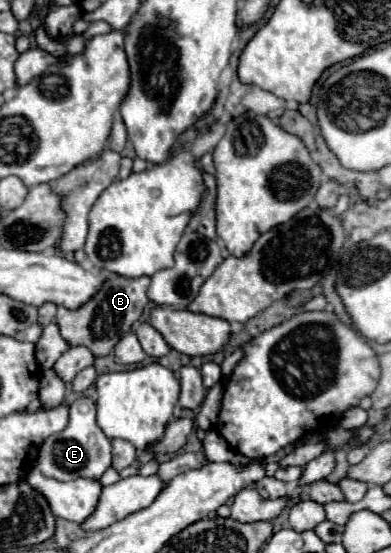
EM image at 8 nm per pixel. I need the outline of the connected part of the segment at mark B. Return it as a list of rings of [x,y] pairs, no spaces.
[[[111,275],[103,289],[97,293],[97,297],[93,297],[93,301],[89,301],[87,305],[83,305],[77,311],[69,311],[65,307],[57,307],[57,315],[55,321],[59,325],[61,337],[69,343],[69,345],[83,345],[89,347],[91,353],[95,357],[105,357],[109,355],[115,345],[121,341],[121,337],[125,337],[133,323],[141,317],[143,307],[147,305],[147,287],[149,287],[149,277],[139,277],[139,279],[125,279],[125,277],[117,277]]]

